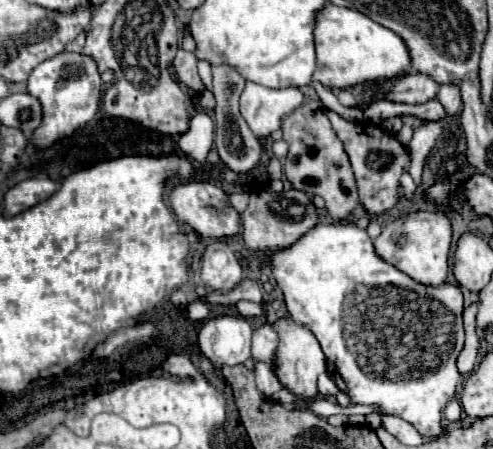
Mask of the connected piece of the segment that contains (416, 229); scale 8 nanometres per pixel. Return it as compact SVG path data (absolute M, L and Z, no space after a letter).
M411 212L383 228L383 232L373 240L375 252L385 262L393 264L397 270L411 276L415 282L425 286L439 286L447 278L447 256L451 246L451 224L447 216L435 212Z

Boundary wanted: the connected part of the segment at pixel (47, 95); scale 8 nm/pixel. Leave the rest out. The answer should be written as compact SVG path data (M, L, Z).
M61 52L45 62L41 62L27 80L27 92L41 102L43 118L39 128L31 134L31 146L35 150L45 150L57 140L63 140L83 128L97 112L101 98L101 76L93 58L83 54Z

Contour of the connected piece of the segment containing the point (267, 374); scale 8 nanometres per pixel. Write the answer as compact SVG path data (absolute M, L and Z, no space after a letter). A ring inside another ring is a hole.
M257 362L253 372L255 372L255 380L257 380L257 390L259 390L263 396L271 398L275 392L279 392L279 390L283 388L283 384L281 384L281 380L277 378L273 366L269 366L269 364L265 364L265 362Z

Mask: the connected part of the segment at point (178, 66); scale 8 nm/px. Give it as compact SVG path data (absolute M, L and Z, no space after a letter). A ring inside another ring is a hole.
M179 48L177 50L177 58L173 62L173 68L177 72L179 82L183 82L185 86L189 86L195 92L203 92L205 90L205 86L199 80L199 74L197 74L197 58L195 58L193 52L187 52L187 50Z

